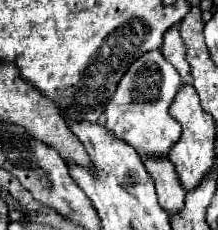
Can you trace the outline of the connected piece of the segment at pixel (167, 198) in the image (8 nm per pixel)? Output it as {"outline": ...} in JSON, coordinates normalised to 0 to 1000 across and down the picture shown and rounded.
{"outline":[[[647,687],[647,696],[665,713],[665,739],[693,757],[711,791],[729,887],[775,930],[821,922],[839,904],[849,826],[839,809],[821,809],[821,774],[803,757],[794,704],[775,687]]]}

